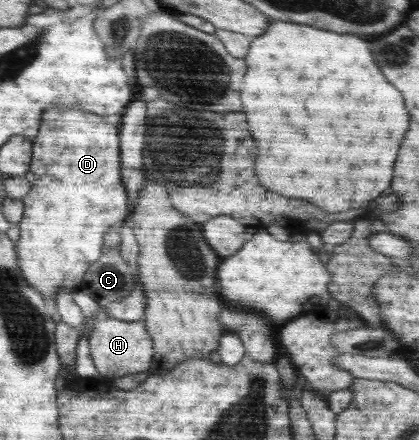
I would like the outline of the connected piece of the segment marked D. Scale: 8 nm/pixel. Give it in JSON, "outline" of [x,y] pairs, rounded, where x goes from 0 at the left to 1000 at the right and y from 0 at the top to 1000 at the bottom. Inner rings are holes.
{"outline":[[[122,243],[103,259],[95,300],[76,323],[74,386],[57,398],[72,432],[50,450],[60,477],[43,505],[48,539],[38,568],[48,577],[48,609],[60,636],[107,677],[131,682],[146,659],[172,661],[198,652],[198,625],[241,582],[260,514],[298,500],[303,491],[308,473],[303,436],[291,418],[284,311],[286,295],[265,291],[251,264],[227,264],[198,245]]]}

